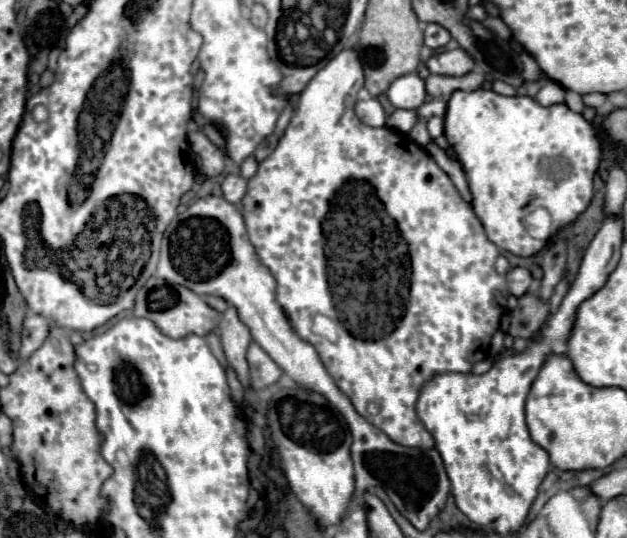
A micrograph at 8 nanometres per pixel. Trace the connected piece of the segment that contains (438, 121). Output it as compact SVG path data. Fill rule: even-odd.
M431 117L427 121L427 131L431 135L431 139L437 139L443 135L443 117Z

